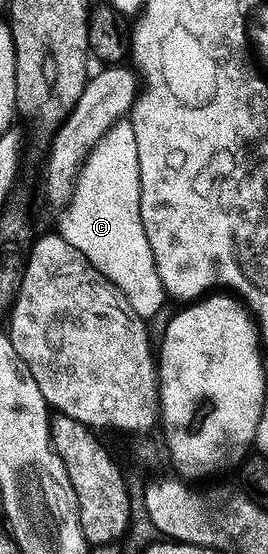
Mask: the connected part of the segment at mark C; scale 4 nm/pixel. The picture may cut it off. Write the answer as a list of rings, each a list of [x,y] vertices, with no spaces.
[[[122,120],[109,130],[87,157],[75,184],[75,193],[63,214],[65,214],[63,229],[61,228],[63,238],[73,243],[73,247],[77,247],[77,251],[81,251],[85,259],[89,259],[89,263],[97,273],[108,277],[127,296],[133,311],[137,311],[142,321],[154,322],[154,317],[169,305],[169,298],[161,283],[161,275],[153,259],[153,247],[149,247],[149,235],[145,235],[145,223],[141,219],[141,167],[137,151],[137,135],[130,120]]]

